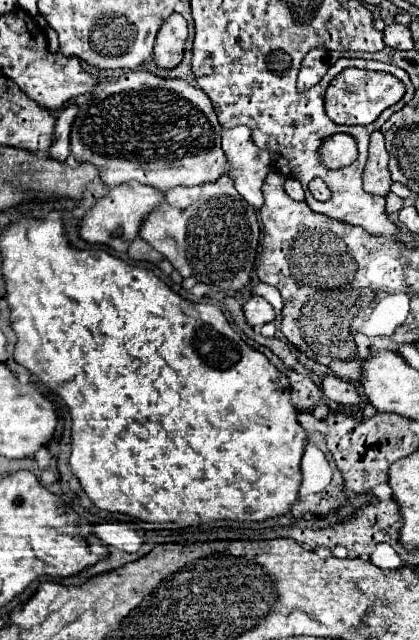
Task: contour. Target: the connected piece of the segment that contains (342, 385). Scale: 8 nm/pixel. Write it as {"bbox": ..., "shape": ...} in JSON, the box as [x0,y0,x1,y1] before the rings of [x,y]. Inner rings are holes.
{"bbox":[320,375,360,405],"shape":[[[326,375],[320,381],[320,385],[322,385],[324,397],[334,401],[336,405],[358,405],[360,403],[356,387],[352,383],[348,383],[348,381],[342,381],[336,375]]]}

